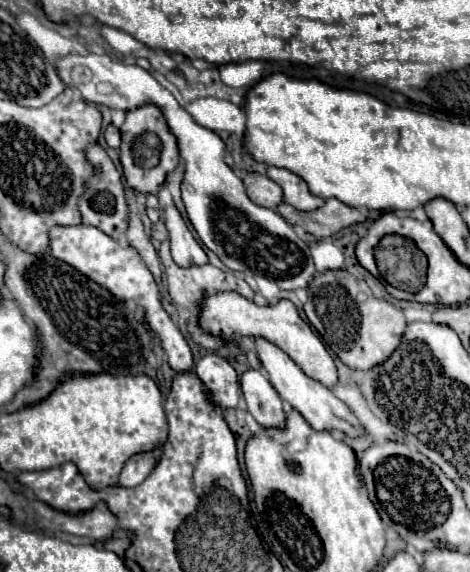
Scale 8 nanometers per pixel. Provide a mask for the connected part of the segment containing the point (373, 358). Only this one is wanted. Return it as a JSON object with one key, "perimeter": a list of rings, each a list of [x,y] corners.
{"perimeter":[[[328,271],[324,275],[316,275],[310,287],[310,301],[304,305],[306,317],[344,365],[368,371],[382,365],[396,351],[406,331],[402,309],[376,299],[370,287],[348,271]]]}

